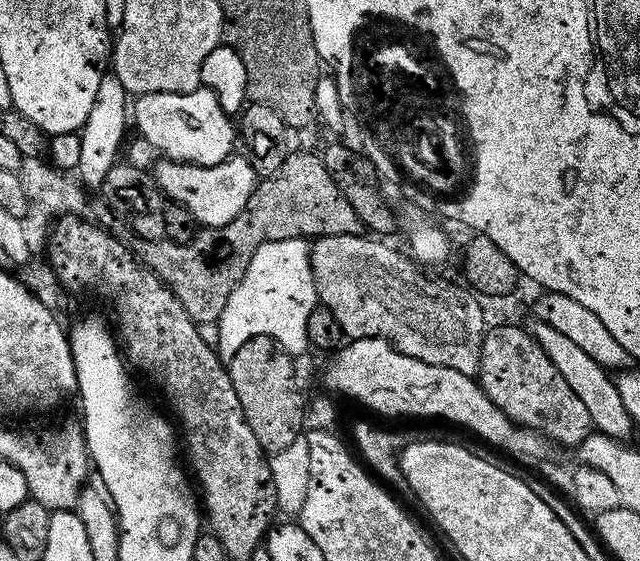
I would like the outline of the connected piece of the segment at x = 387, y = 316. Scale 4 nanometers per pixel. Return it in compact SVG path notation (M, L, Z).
M362 234L313 239L310 262L317 301L328 307L336 320L340 320L340 328L347 339L384 338L390 345L404 352L404 356L424 360L424 364L436 364L456 372L477 375L482 342L486 339L488 329L486 314L477 302L479 299L465 285L453 286L450 282L441 282L438 278L421 274L418 271L419 263L409 253L401 254L386 242L389 241Z

